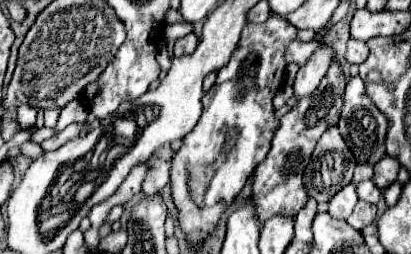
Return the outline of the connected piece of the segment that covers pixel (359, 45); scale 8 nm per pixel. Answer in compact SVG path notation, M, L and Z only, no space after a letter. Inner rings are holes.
M349 39L349 43L347 43L347 55L345 55L345 59L347 59L349 63L361 65L361 63L367 59L367 53L369 53L369 49L367 49L367 45L365 45L363 41Z

